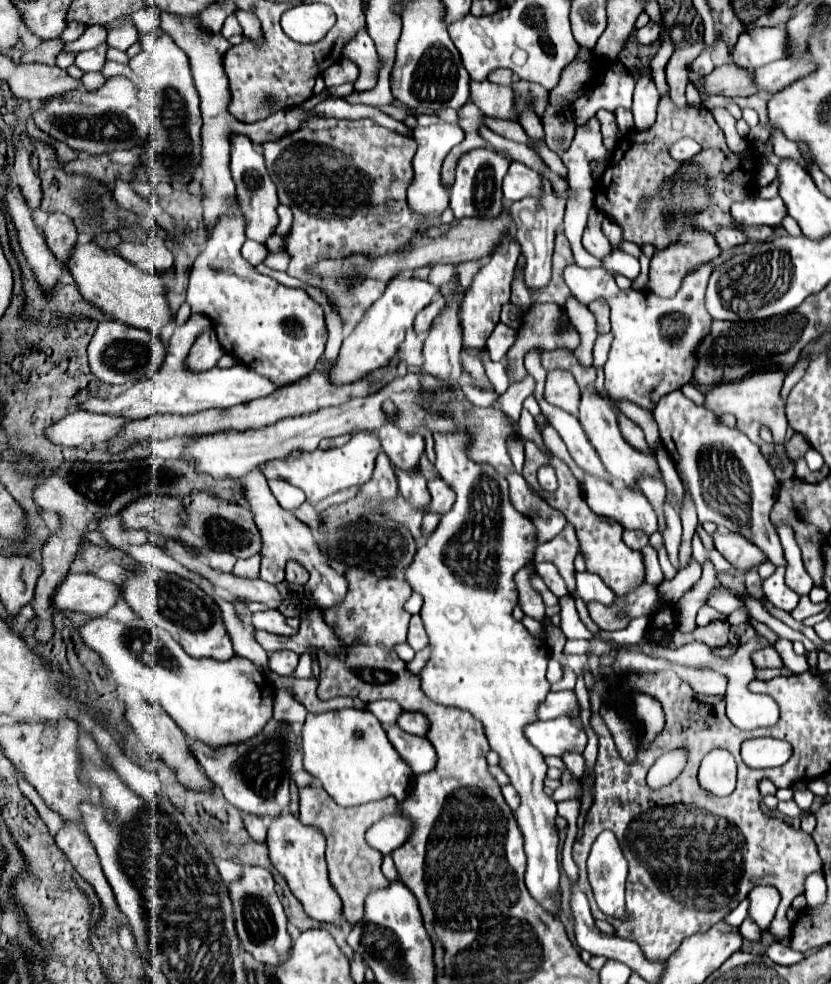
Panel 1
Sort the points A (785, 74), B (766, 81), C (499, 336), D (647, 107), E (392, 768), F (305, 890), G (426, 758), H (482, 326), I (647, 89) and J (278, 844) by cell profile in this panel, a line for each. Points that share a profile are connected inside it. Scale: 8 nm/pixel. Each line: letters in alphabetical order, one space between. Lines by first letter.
A B
C
D I
E
F J
G
H

